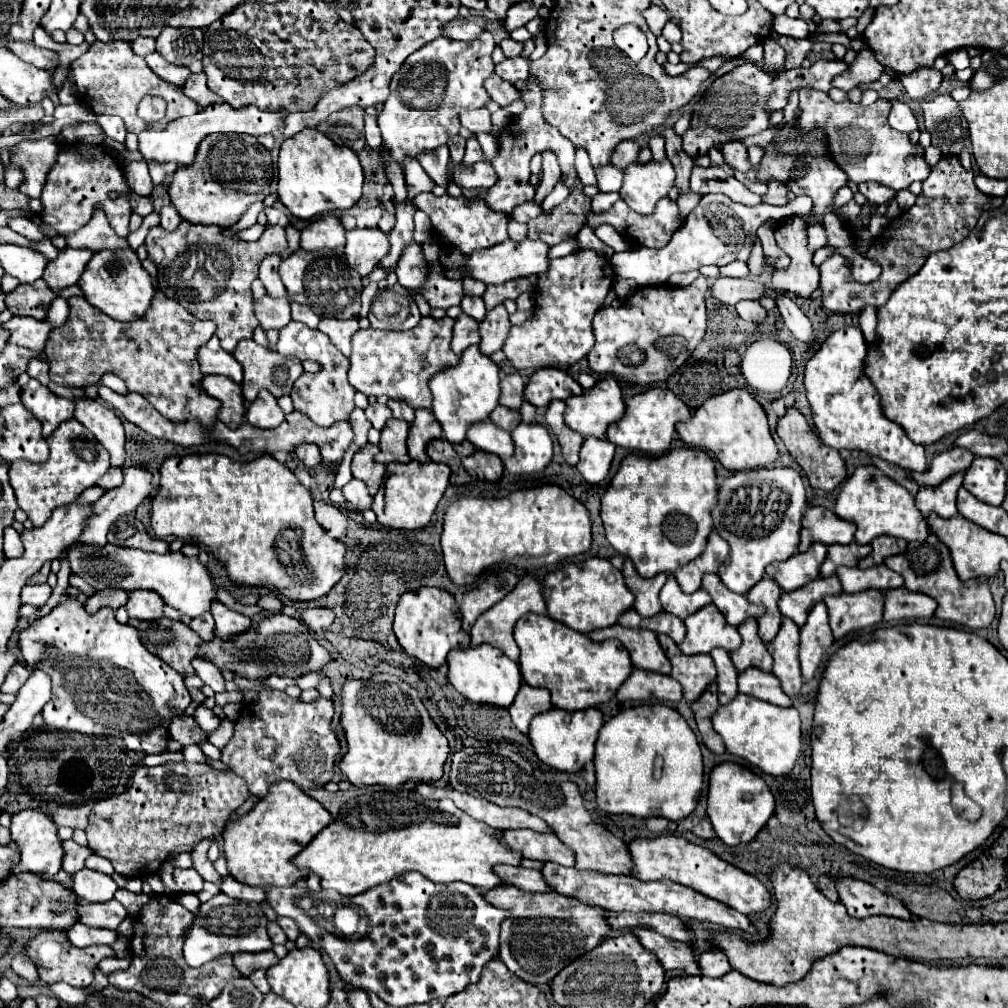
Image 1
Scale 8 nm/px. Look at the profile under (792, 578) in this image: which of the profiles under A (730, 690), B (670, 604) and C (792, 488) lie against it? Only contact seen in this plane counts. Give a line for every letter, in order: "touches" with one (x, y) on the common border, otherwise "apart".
A: apart
B: apart
C: touches (779, 561)

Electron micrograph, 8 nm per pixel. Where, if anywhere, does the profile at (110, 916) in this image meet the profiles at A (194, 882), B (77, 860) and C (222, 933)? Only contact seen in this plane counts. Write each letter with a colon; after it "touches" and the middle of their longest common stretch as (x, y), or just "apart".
A: apart
B: apart
C: apart

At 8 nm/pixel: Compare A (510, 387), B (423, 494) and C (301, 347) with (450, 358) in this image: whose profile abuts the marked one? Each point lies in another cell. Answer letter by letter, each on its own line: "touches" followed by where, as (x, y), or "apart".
A: apart
B: apart
C: touches (347, 376)

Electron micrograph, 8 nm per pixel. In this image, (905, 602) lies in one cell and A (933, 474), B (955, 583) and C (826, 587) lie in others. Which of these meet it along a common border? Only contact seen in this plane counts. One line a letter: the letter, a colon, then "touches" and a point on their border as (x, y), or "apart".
A: apart
B: touches (924, 594)
C: apart

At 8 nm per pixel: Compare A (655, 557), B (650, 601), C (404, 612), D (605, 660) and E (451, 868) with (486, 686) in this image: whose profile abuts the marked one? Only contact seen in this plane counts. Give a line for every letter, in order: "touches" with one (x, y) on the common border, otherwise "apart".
A: apart
B: apart
C: touches (451, 650)
D: touches (520, 671)
E: apart

